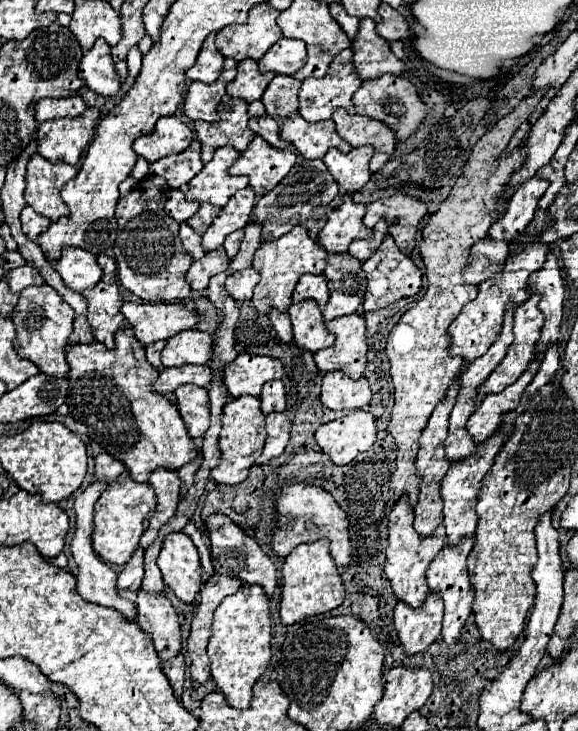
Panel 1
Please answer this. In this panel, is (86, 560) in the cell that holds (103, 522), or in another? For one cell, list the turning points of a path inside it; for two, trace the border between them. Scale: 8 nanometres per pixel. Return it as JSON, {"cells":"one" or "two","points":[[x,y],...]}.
{"cells":"two","points":[[107,484],[106,490],[102,493],[95,506],[92,543],[98,557],[113,566]]}

